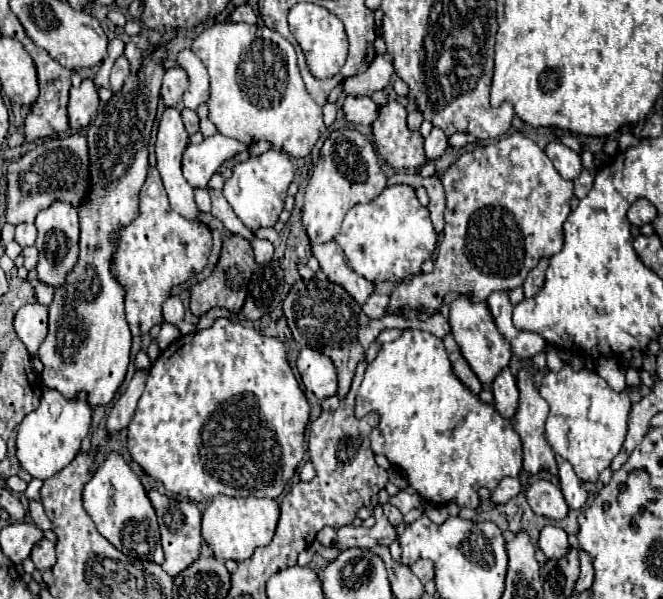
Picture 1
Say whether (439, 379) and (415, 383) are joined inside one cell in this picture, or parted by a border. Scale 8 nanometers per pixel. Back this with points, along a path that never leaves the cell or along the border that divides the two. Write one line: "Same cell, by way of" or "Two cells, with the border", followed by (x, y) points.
Same cell, by way of (426, 379)

